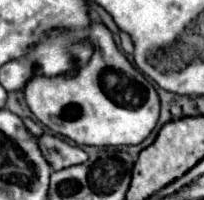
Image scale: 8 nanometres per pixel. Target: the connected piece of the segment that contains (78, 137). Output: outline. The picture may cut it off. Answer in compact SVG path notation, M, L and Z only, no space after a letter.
M94 23L88 39L94 45L94 55L88 61L88 65L82 67L76 77L60 75L60 77L48 79L42 75L34 75L24 89L26 103L40 123L50 127L54 133L72 139L78 145L100 145L100 147L104 145L140 145L158 123L160 97L154 85L148 83L148 79L138 69L134 69L132 63L118 51L112 39L112 33L108 31L106 25Z

